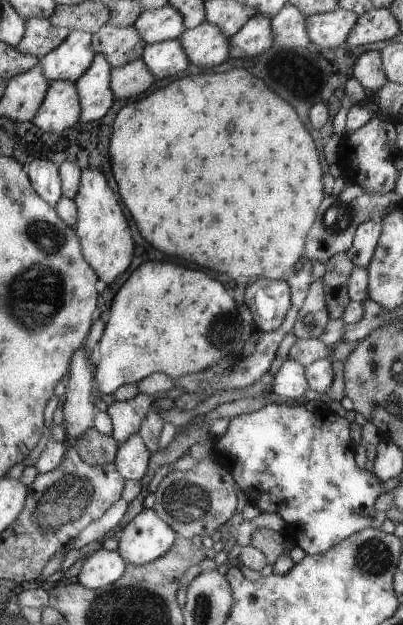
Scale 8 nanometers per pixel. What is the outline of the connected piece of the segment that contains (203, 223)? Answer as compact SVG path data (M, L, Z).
M230 70L224 74L196 74L178 78L164 88L148 94L146 98L128 102L112 122L112 140L110 140L110 162L112 174L118 182L118 192L122 192L122 202L126 204L130 218L138 222L138 232L148 240L154 248L166 252L168 256L182 258L206 270L216 270L220 274L238 280L240 276L248 278L266 278L269 280L282 280L296 268L298 260L305 259L306 243L309 234L317 222L318 204L322 202L322 164L320 156L314 148L314 138L298 120L298 114L290 104L286 104L276 92L272 92L262 80L254 78L246 70Z

